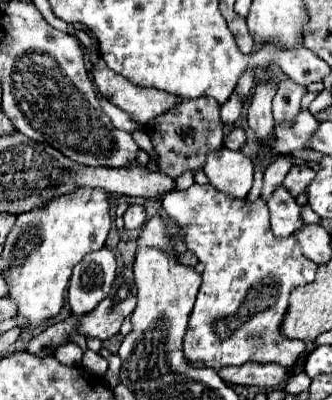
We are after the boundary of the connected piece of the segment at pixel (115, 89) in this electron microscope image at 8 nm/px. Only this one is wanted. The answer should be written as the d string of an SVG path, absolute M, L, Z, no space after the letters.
M97 61L93 65L93 81L111 103L115 103L119 109L123 109L135 123L147 125L157 115L165 113L167 109L173 109L181 99L159 91L159 89L145 89L137 87L131 81L125 81L125 77L113 73L105 61Z

